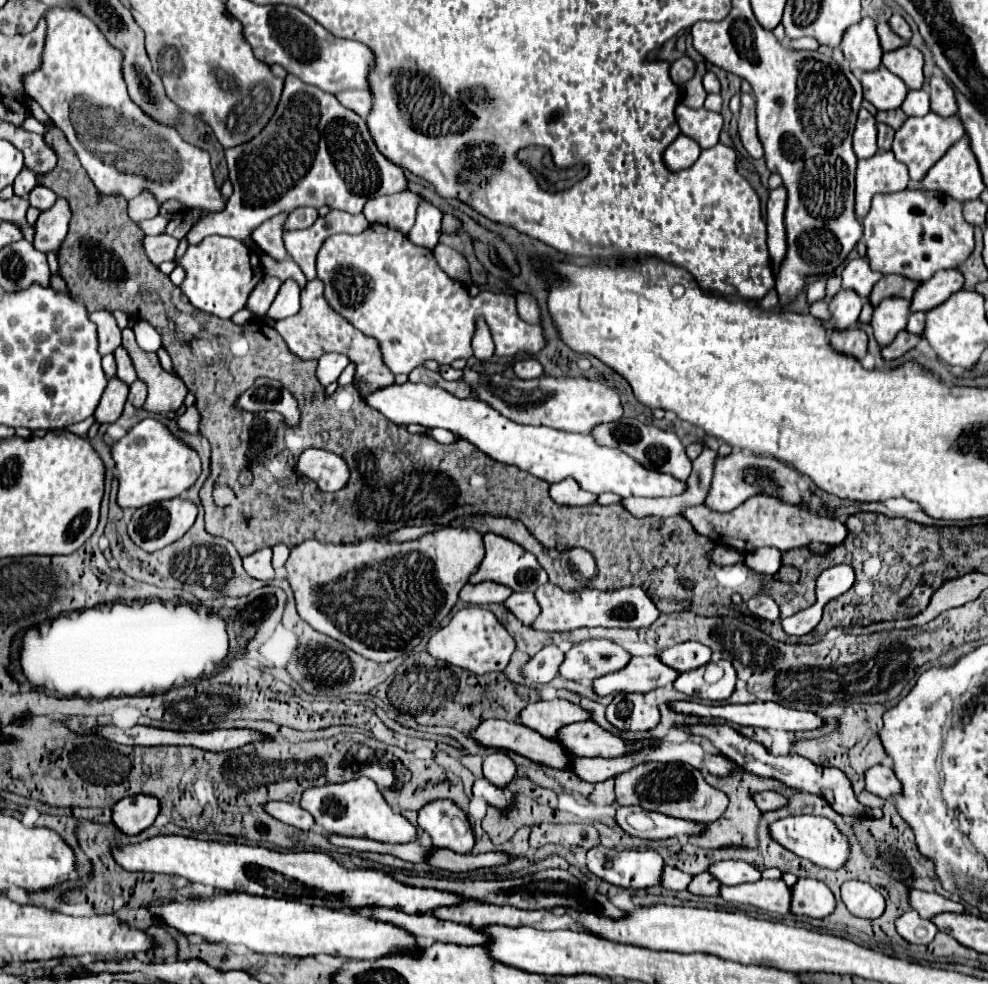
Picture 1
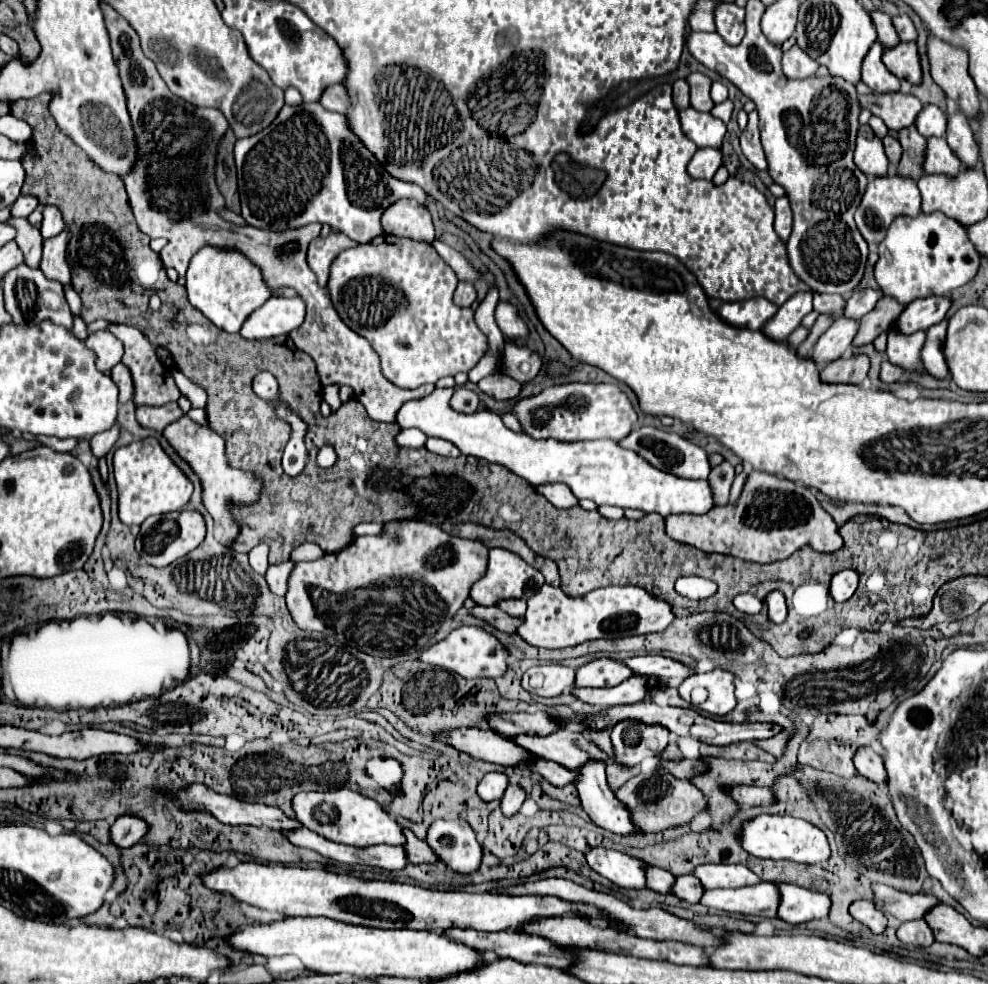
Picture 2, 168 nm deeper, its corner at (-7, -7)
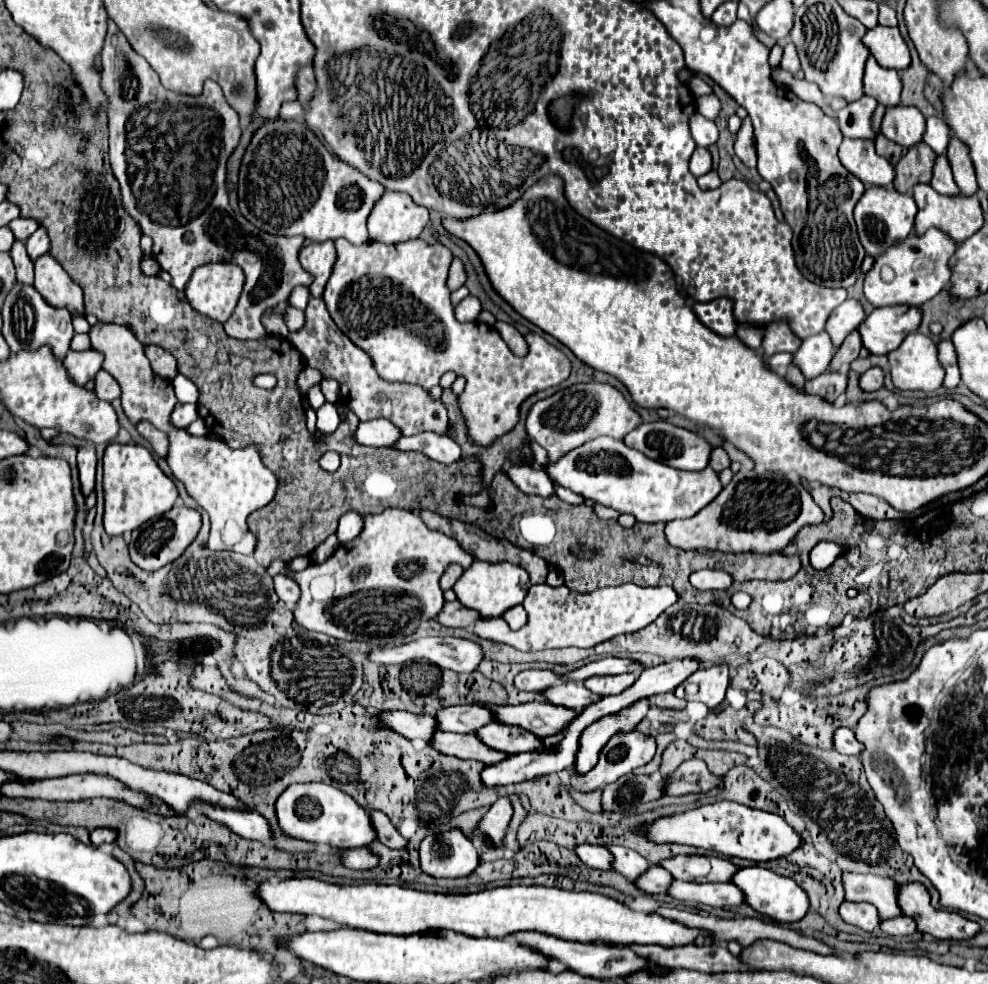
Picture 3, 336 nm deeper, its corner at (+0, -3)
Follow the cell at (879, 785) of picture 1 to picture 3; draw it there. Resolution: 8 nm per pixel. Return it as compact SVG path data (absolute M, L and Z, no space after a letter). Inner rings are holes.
M838 727L834 731L832 741L834 741L834 749L844 755L860 755L860 749L864 747L864 745L860 745L860 741L856 741L854 731L848 727Z

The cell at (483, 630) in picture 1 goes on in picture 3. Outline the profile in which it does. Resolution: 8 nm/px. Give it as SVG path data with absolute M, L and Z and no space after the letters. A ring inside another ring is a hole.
M424 637L392 649L374 649L368 659L374 663L404 663L414 659L428 659L440 669L458 673L474 671L482 661L480 645L456 637Z

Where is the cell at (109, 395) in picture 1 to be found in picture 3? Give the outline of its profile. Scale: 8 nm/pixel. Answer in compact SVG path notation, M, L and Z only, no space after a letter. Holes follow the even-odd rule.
M80 449L78 451L78 471L80 471L82 495L88 497L94 491L94 475L96 475L96 453L94 453L94 449Z

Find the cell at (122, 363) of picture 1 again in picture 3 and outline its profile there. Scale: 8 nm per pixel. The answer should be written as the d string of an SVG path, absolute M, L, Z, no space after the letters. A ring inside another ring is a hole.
M98 371L94 377L94 393L102 401L114 401L120 397L120 387L118 387L116 379L110 377L110 373Z

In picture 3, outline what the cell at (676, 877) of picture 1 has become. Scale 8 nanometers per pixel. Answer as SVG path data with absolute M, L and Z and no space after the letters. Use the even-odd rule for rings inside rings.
M606 845L606 849L614 857L612 869L616 869L618 873L622 873L630 881L636 879L636 877L640 877L640 873L644 873L644 869L648 869L646 859L640 853L632 851L632 849L626 849L626 847L620 847L620 845Z

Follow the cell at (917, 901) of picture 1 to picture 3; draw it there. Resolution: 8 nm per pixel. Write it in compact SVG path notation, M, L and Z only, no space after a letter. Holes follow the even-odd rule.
M844 873L842 875L846 901L866 901L878 909L880 919L898 917L900 907L896 905L896 881L890 877L870 873Z

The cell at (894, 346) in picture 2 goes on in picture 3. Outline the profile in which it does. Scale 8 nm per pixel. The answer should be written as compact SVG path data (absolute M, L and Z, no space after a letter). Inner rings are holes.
M914 331L888 355L892 383L900 391L936 391L944 383L944 367L938 361L936 343Z

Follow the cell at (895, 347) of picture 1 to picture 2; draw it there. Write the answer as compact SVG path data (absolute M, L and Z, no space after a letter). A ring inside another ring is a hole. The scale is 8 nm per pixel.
M883 361L881 363L881 381L885 383L893 383L893 381L899 381L903 377L903 369L899 365L893 365L891 361Z

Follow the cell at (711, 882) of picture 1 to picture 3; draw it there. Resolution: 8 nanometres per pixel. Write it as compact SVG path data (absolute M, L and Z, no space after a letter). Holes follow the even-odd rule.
M650 865L638 879L634 879L632 883L644 891L644 893L652 893L652 895L662 895L668 891L668 881L672 881L672 875L666 869L660 869L658 865Z

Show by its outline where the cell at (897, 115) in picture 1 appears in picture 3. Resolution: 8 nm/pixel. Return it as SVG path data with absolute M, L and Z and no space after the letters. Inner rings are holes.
M920 145L920 149L908 149L896 165L894 189L900 193L910 193L914 185L930 183L934 161L936 153L932 153L928 145Z

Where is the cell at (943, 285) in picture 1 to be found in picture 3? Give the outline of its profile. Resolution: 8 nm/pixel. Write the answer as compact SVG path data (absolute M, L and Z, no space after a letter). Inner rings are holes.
M874 309L858 327L862 345L872 355L886 355L894 351L908 333L920 325L920 309Z

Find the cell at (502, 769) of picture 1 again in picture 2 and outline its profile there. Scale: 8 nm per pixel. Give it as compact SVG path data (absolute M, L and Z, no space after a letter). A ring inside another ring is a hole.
M509 781L507 791L505 791L503 799L501 799L501 811L503 811L507 817L509 817L509 815L515 815L515 813L521 809L521 803L525 801L525 797L527 797L525 789L523 789L519 783Z

